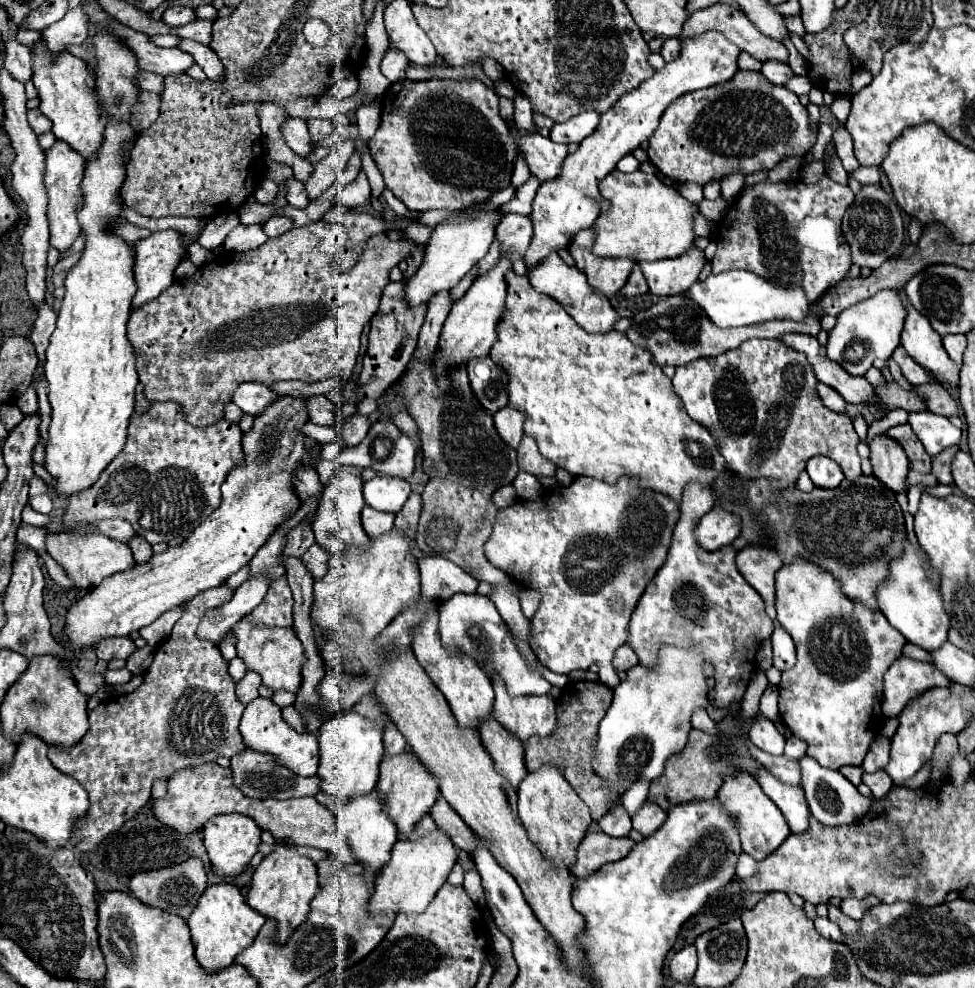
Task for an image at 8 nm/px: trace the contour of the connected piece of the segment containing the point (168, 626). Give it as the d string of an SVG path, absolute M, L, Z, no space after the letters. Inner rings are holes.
M178 605L178 607L174 607L174 609L168 609L168 611L164 611L164 615L160 615L154 623L150 623L150 625L146 625L146 627L140 629L140 635L148 641L148 645L156 647L160 641L168 639L174 623L176 623L176 621L180 619L180 615L182 615L182 609L184 609L184 605Z

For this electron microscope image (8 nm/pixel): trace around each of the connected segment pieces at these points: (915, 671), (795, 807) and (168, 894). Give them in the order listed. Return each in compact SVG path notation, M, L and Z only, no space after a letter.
M898 657L884 675L882 713L896 717L912 699L934 687L950 687L950 679L932 663Z
M764 767L760 768L756 779L764 793L776 803L786 817L790 817L790 831L798 833L798 835L808 831L810 807L806 803L802 785L783 784Z
M190 857L184 863L178 865L170 865L170 867L162 867L162 869L154 869L154 871L142 871L136 873L130 881L130 893L136 895L140 901L144 901L146 905L154 905L154 907L162 907L182 919L188 919L198 897L202 895L202 891L206 889L206 869L200 857Z

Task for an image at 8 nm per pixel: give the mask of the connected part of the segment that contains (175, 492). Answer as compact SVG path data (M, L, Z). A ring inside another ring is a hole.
M172 401L152 403L146 413L142 413L140 417L136 417L134 421L130 421L130 425L128 425L128 441L126 441L124 449L122 449L122 451L112 459L112 463L100 473L98 481L96 481L92 487L88 487L86 491L80 491L78 495L70 495L70 497L68 497L68 507L66 507L66 513L64 513L64 529L68 529L68 531L70 531L70 529L76 529L76 527L82 529L84 525L96 525L96 523L102 521L102 519L120 517L120 519L130 521L130 525L134 527L136 535L144 537L144 539L146 539L148 543L152 543L152 545L154 545L154 543L162 543L162 541L170 541L170 539L174 539L174 537L178 537L178 535L188 537L188 535L220 505L220 485L222 485L222 481L226 479L228 471L230 471L234 465L242 463L240 439L242 439L242 429L238 427L238 423L232 423L232 421L228 421L228 419L220 419L220 421L216 421L216 423L212 423L212 425L194 427L192 423L186 421L186 415L184 415L184 411L182 411L182 407L180 407L178 403L172 403Z

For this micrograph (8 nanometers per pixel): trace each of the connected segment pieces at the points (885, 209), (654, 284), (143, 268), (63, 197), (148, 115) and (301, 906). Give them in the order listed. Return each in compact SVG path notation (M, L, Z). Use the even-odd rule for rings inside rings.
M866 185L856 195L852 207L848 207L848 211L844 215L844 223L842 223L842 233L848 241L848 245L852 247L852 263L856 263L860 267L876 269L886 259L896 257L902 249L902 241L904 241L902 213L886 189L876 191L876 185Z
M692 247L692 251L680 259L664 259L652 263L640 261L638 265L648 281L652 295L676 295L684 293L692 283L698 281L704 263L704 253Z
M168 229L168 231L158 231L146 239L136 241L134 249L136 249L134 277L136 277L138 291L134 295L132 307L138 307L140 303L148 303L148 299L154 299L156 295L160 295L164 289L168 289L174 283L174 271L184 257L184 241L182 241L180 231Z
M56 141L46 155L46 171L44 171L44 187L48 195L48 221L50 221L50 245L58 251L66 251L74 239L80 235L80 225L76 221L76 211L82 207L80 181L84 177L84 157L64 141Z
M146 93L142 97L142 101L136 105L136 109L132 111L134 115L134 125L142 131L142 129L148 129L160 115L160 103L162 103L162 97L158 93Z
M274 841L274 851L262 859L252 877L252 887L246 895L250 907L254 907L260 915L272 917L278 921L278 939L284 941L294 927L298 927L310 909L310 901L318 891L318 869L316 863L298 851L290 849L288 841Z

